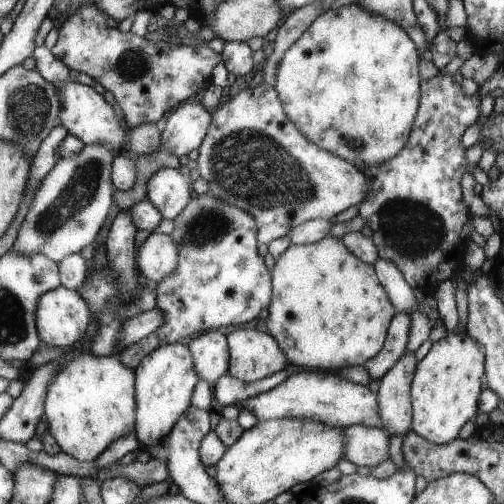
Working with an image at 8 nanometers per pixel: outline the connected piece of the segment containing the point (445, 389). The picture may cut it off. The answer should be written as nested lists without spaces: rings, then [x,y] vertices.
[[[467,333],[446,335],[432,345],[428,354],[418,362],[416,372],[412,376],[411,399],[414,416],[411,420],[411,430],[419,434],[428,442],[443,445],[454,441],[460,428],[468,422],[474,420],[478,412],[478,396],[482,394],[486,383],[486,362],[483,346]]]

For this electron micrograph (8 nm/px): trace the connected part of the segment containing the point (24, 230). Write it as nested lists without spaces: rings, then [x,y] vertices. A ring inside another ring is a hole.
[[[92,144],[92,146],[82,148],[80,154],[74,158],[57,161],[41,180],[31,207],[20,227],[20,234],[14,244],[14,249],[28,258],[32,258],[34,254],[42,254],[59,263],[68,255],[78,254],[82,248],[93,244],[112,206],[111,169],[112,160],[115,160],[115,157],[116,152],[108,144]]]

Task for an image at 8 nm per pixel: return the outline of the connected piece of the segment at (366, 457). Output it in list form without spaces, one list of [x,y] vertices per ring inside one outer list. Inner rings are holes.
[[[354,424],[345,426],[342,434],[344,457],[356,466],[368,466],[371,469],[390,460],[390,436],[384,429]]]

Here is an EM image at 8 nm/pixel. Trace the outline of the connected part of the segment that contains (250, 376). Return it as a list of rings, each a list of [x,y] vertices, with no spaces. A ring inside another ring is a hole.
[[[236,328],[234,332],[226,331],[227,342],[230,344],[230,368],[228,374],[240,382],[256,382],[262,380],[266,376],[278,373],[278,370],[286,368],[286,358],[282,347],[276,338],[272,338],[270,333],[258,332],[256,330],[248,330],[248,328]]]

